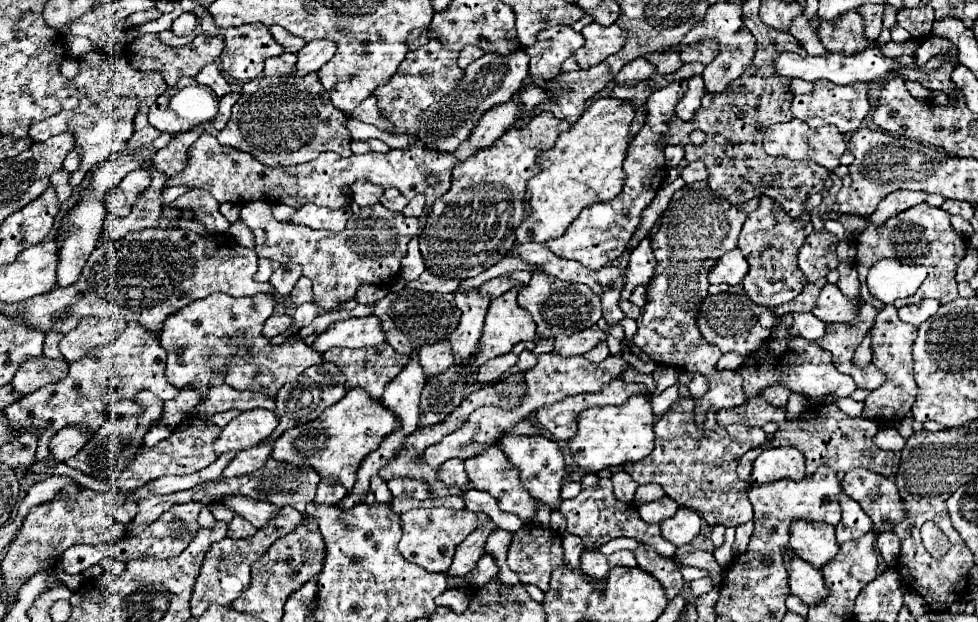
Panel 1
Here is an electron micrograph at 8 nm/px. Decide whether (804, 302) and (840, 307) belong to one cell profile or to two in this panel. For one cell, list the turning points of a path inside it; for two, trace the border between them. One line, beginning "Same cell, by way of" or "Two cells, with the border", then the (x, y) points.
Two cells, with the border (811, 313), (811, 311), (814, 309), (814, 306), (816, 306), (820, 290), (823, 290), (823, 287), (827, 283)

